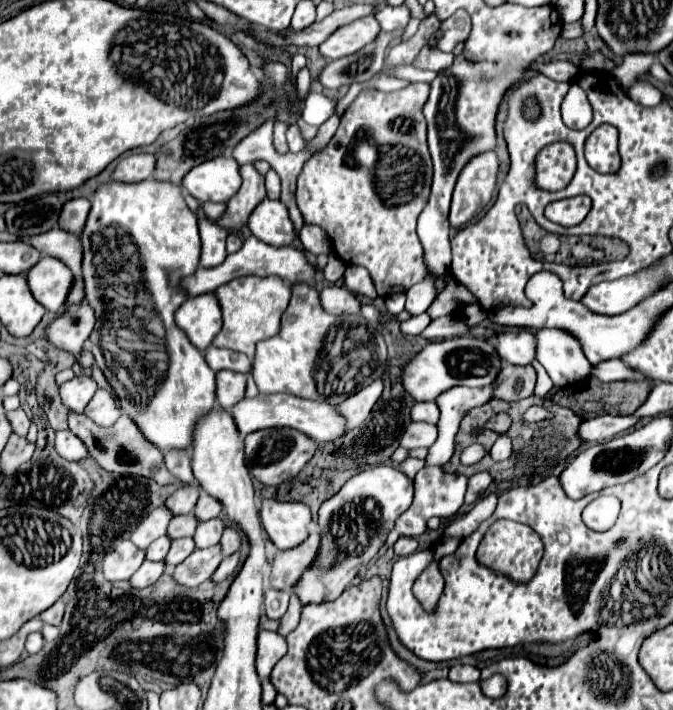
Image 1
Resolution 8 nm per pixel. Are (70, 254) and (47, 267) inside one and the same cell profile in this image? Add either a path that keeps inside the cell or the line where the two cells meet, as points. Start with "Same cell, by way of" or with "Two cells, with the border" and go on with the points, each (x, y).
Two cells, with the border (42, 255), (58, 258), (73, 272), (74, 284), (67, 298), (67, 306)

